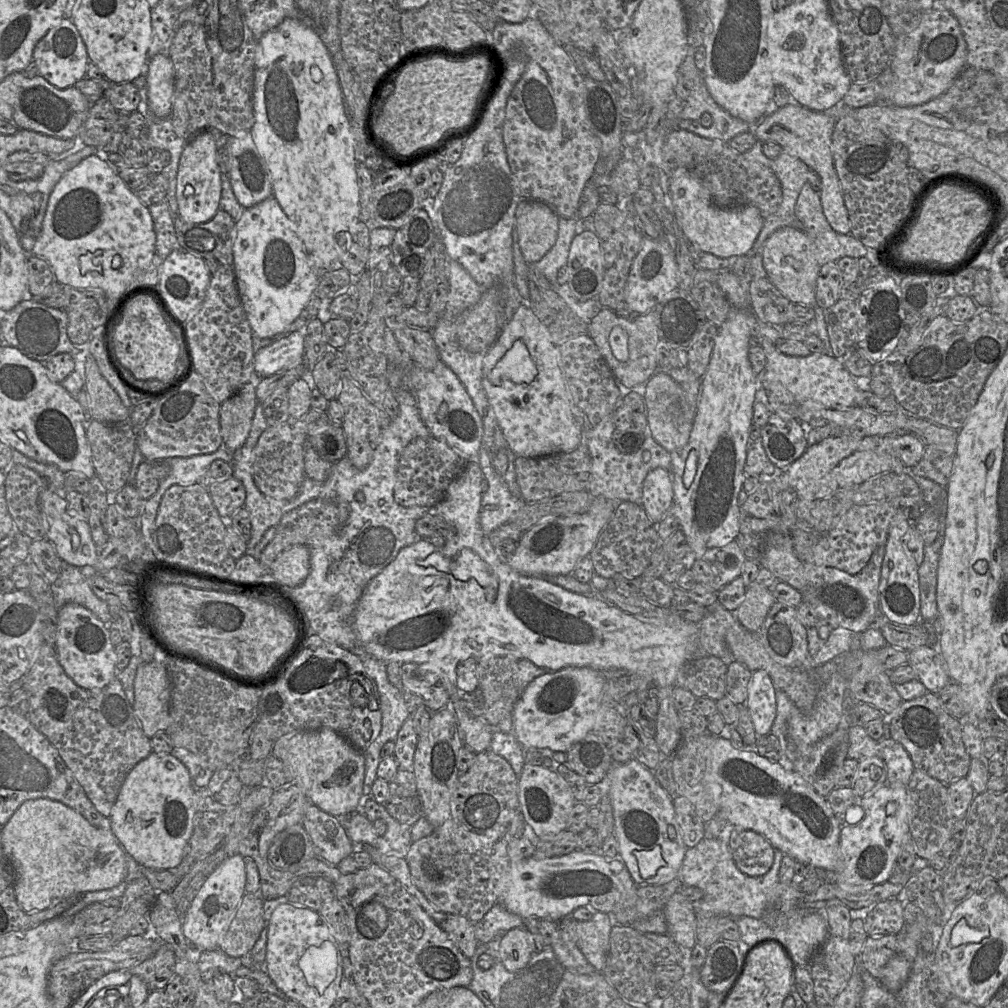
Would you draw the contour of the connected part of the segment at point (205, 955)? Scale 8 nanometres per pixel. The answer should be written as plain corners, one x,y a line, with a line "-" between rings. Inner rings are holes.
220,949
199,951
198,969
202,979
208,983
219,972
233,976
241,966
251,967
257,965
248,955
243,958
231,957

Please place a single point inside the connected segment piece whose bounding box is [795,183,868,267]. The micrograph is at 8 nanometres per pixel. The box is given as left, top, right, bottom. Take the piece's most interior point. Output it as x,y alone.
827,245

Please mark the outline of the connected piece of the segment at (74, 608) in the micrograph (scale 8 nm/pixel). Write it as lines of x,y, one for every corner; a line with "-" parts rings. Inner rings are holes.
70,602
59,608
55,651
64,672
81,688
101,690
117,676
115,646
108,627
82,605

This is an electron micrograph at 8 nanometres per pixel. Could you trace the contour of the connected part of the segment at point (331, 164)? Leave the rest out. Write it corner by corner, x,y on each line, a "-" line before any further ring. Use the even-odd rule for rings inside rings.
285,18
258,39
253,108
255,120
250,131
266,164
272,196
279,202
307,251
323,262
323,272
343,268
338,261
335,236
342,231
353,234
353,226
361,221
354,134
331,55
313,29
293,18

